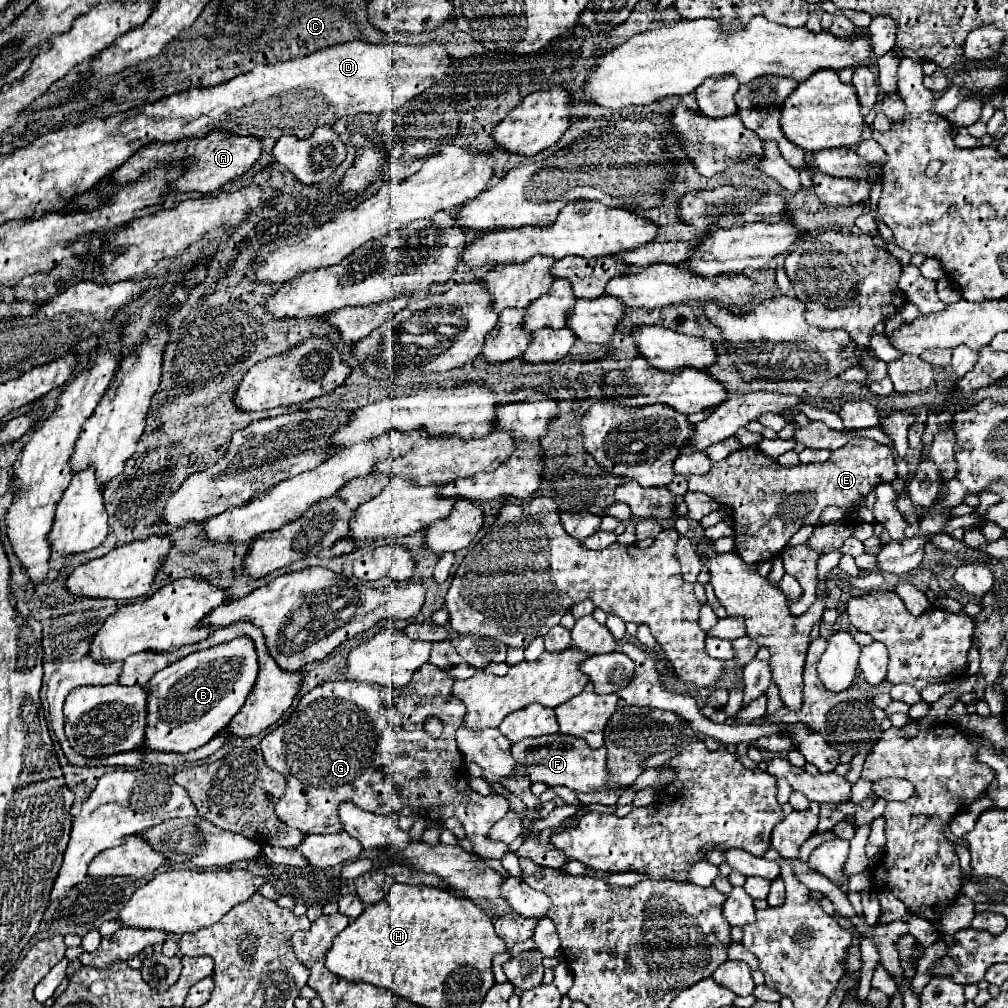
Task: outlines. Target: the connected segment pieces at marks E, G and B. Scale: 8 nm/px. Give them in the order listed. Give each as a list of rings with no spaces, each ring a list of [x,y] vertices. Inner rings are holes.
[[[854,437],[844,447],[836,449],[828,461],[796,467],[782,467],[776,459],[760,453],[760,449],[744,447],[712,463],[706,475],[690,477],[688,489],[706,493],[714,501],[734,509],[736,551],[748,563],[760,563],[776,557],[800,527],[816,527],[824,507],[836,505],[854,509],[880,481],[894,479],[896,463],[892,451],[872,439]]]
[[[426,663],[416,671],[416,677],[412,677],[412,685],[404,689],[356,681],[326,681],[308,691],[290,719],[276,731],[270,731],[260,743],[266,765],[286,777],[286,791],[276,805],[278,819],[288,827],[300,829],[304,835],[340,833],[344,829],[338,819],[338,805],[344,801],[370,813],[420,815],[440,821],[456,817],[464,825],[477,855],[484,859],[501,859],[508,853],[508,845],[491,840],[487,833],[500,817],[504,817],[508,803],[500,797],[480,797],[468,785],[470,777],[464,773],[462,753],[454,739],[454,731],[462,725],[464,703],[452,697],[452,685],[454,679],[448,677],[448,673]],[[430,717],[440,719],[444,725],[444,733],[438,739],[424,733],[424,721]]]
[[[238,637],[210,649],[196,651],[158,671],[146,685],[148,717],[144,751],[188,753],[206,745],[244,705],[252,681],[256,681],[256,649],[248,637]]]

